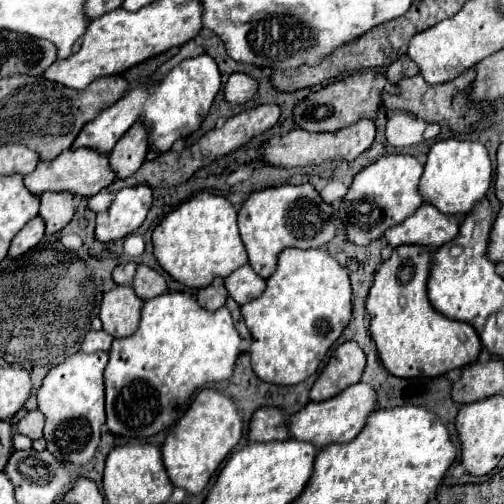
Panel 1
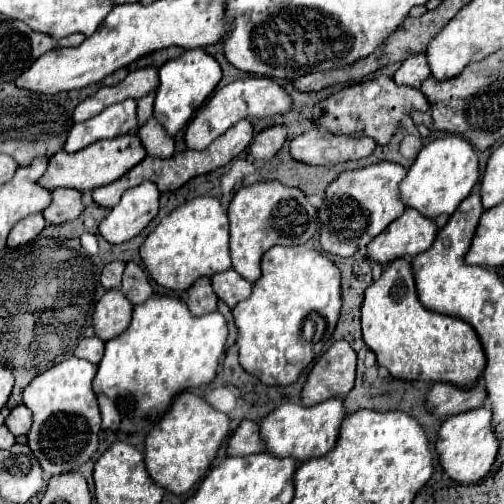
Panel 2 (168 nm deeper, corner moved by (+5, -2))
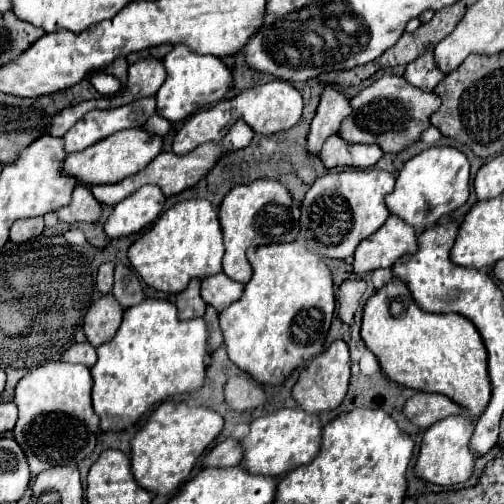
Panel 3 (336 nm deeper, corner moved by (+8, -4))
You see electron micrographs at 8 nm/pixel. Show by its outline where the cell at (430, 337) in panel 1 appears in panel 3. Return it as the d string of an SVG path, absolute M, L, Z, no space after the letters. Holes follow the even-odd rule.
M392 279L368 299L362 317L362 339L392 381L416 391L446 395L464 407L474 421L486 409L490 401L486 347L466 317L422 311L410 299L408 287Z

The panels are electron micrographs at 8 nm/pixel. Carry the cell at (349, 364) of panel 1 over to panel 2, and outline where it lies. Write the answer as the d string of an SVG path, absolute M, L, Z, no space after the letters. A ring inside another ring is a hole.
M335 341L313 365L301 393L301 403L311 407L349 393L355 383L355 365L355 349L347 341Z

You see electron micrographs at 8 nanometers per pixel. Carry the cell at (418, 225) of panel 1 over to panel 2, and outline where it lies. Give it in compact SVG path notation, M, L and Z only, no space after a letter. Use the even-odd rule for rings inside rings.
M409 209L367 245L367 259L387 265L397 257L415 257L431 247L439 227L433 219Z

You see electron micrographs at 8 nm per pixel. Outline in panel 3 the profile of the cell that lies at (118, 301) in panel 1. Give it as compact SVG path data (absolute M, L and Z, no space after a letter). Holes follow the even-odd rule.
M112 293L102 295L98 301L94 301L82 325L86 341L94 347L110 341L122 323L122 313L124 309L120 307Z

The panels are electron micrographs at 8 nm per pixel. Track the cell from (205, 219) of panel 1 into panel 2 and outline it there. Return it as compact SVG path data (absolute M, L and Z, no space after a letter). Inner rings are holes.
M195 197L179 205L151 231L139 249L151 277L167 289L187 291L199 277L231 269L229 257L229 219L215 197Z

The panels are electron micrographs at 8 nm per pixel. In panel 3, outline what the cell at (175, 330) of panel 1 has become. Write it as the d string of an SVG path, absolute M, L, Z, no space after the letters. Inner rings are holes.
M144 299L140 305L124 311L124 319L116 335L96 349L98 361L94 363L92 379L92 405L100 417L102 431L122 431L128 425L136 423L144 413L162 403L164 399L190 393L202 387L206 373L206 355L208 355L208 329L202 319L180 321L176 305L164 299Z

